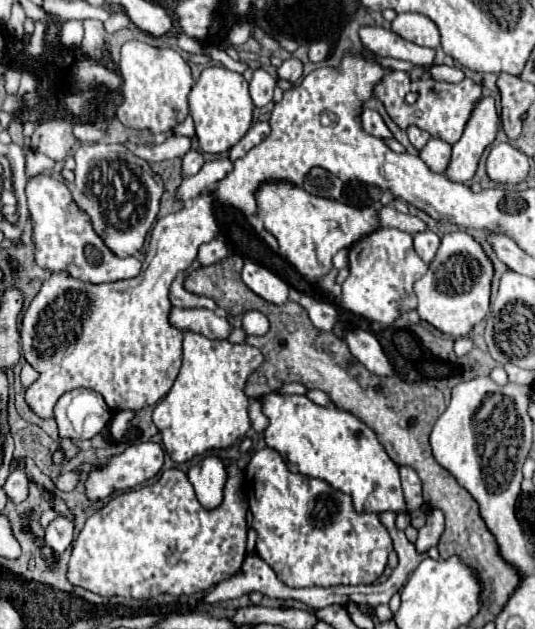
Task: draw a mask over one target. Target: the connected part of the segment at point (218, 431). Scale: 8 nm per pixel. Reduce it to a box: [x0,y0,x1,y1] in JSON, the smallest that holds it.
[152,333,264,463]

